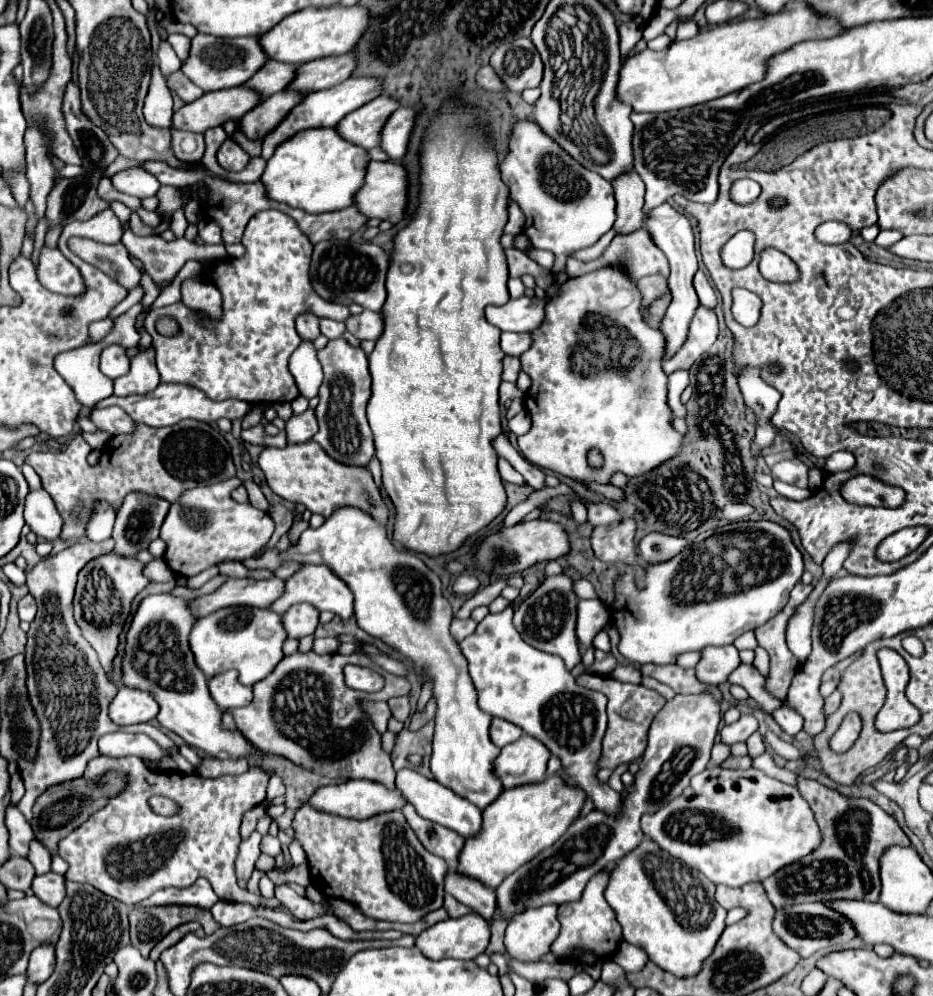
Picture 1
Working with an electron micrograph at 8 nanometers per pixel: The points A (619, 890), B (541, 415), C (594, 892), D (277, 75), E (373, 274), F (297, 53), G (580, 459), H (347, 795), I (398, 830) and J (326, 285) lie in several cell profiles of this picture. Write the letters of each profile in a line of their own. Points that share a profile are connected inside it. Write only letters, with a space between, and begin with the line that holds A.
A
B G
C
D
E J
F
H
I

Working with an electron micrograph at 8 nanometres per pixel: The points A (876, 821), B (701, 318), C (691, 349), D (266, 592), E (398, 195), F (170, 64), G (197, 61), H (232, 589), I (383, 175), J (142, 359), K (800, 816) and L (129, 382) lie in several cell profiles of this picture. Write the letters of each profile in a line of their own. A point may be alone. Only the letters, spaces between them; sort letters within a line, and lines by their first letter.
A
B C
D H
E I
F
G
J L
K

